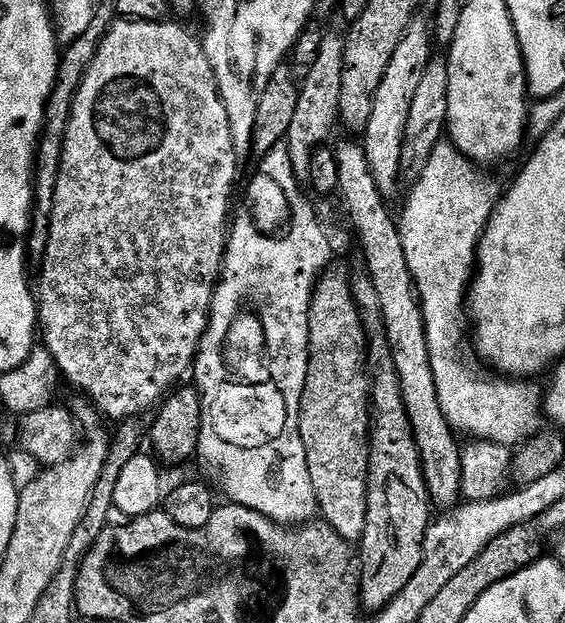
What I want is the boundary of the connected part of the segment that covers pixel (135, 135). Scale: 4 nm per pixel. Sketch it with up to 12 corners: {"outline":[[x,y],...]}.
{"outline":[[116,20],[37,325],[100,414],[188,376],[239,161],[202,40]]}

